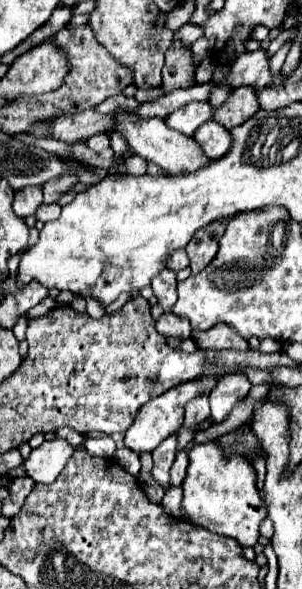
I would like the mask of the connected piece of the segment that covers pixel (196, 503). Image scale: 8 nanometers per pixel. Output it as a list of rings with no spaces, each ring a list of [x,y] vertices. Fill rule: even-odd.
[[[213,441],[205,445],[195,445],[189,451],[187,477],[181,485],[181,515],[187,523],[195,527],[203,527],[211,533],[235,539],[241,547],[253,547],[259,539],[259,525],[267,515],[255,479],[255,467],[247,459],[239,455],[227,459],[223,455],[223,449]]]

